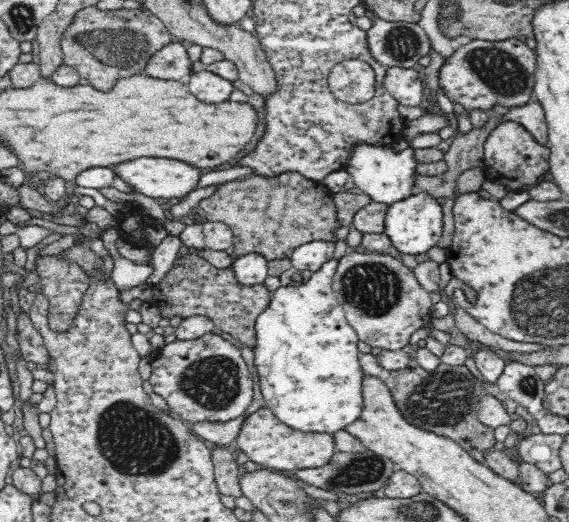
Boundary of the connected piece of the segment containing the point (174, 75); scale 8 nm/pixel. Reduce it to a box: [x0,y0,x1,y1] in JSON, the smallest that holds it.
[142,42,191,81]

